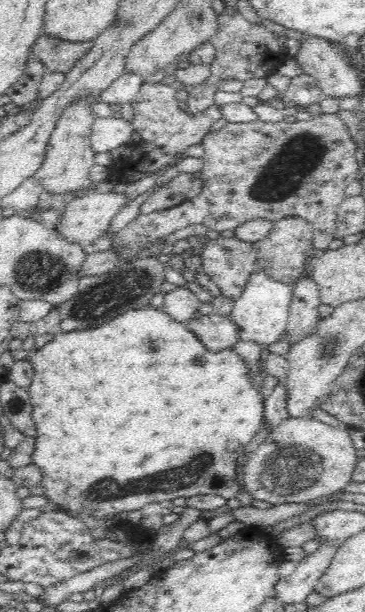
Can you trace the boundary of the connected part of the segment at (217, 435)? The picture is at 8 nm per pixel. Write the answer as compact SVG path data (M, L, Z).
M149 305L143 308L129 308L125 314L115 317L113 321L109 321L101 327L95 327L95 329L55 334L51 341L39 348L28 360L34 367L34 376L27 390L32 403L32 418L37 433L32 459L43 472L41 485L44 487L45 495L49 502L55 503L61 510L65 510L75 517L78 517L77 513L85 512L95 519L106 518L111 524L122 519L128 511L143 509L150 503L172 501L177 497L188 498L207 494L217 494L225 499L236 497L240 488L235 473L237 458L240 455L240 450L261 429L266 400L261 394L261 388L257 390L251 381L247 362L233 348L216 352L207 350L207 347L199 341L193 331L190 331L186 323L176 321L163 309L155 309Z

